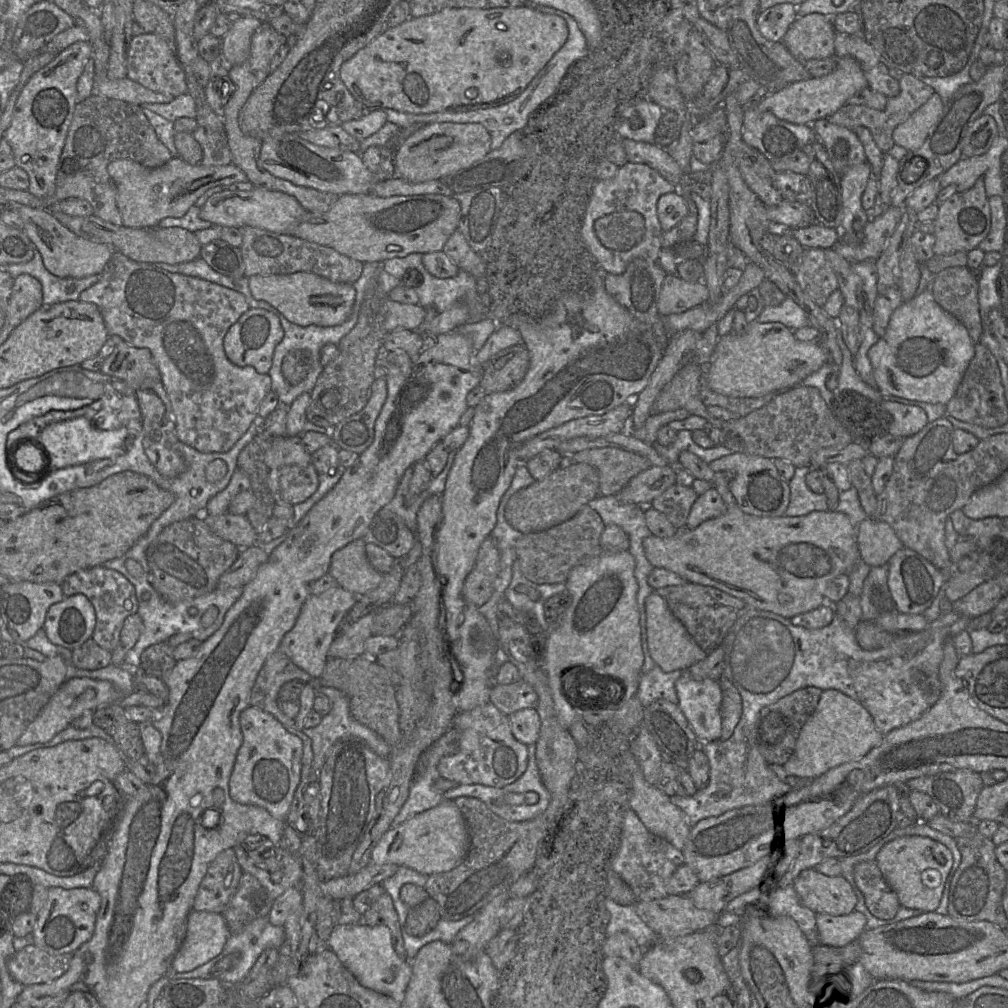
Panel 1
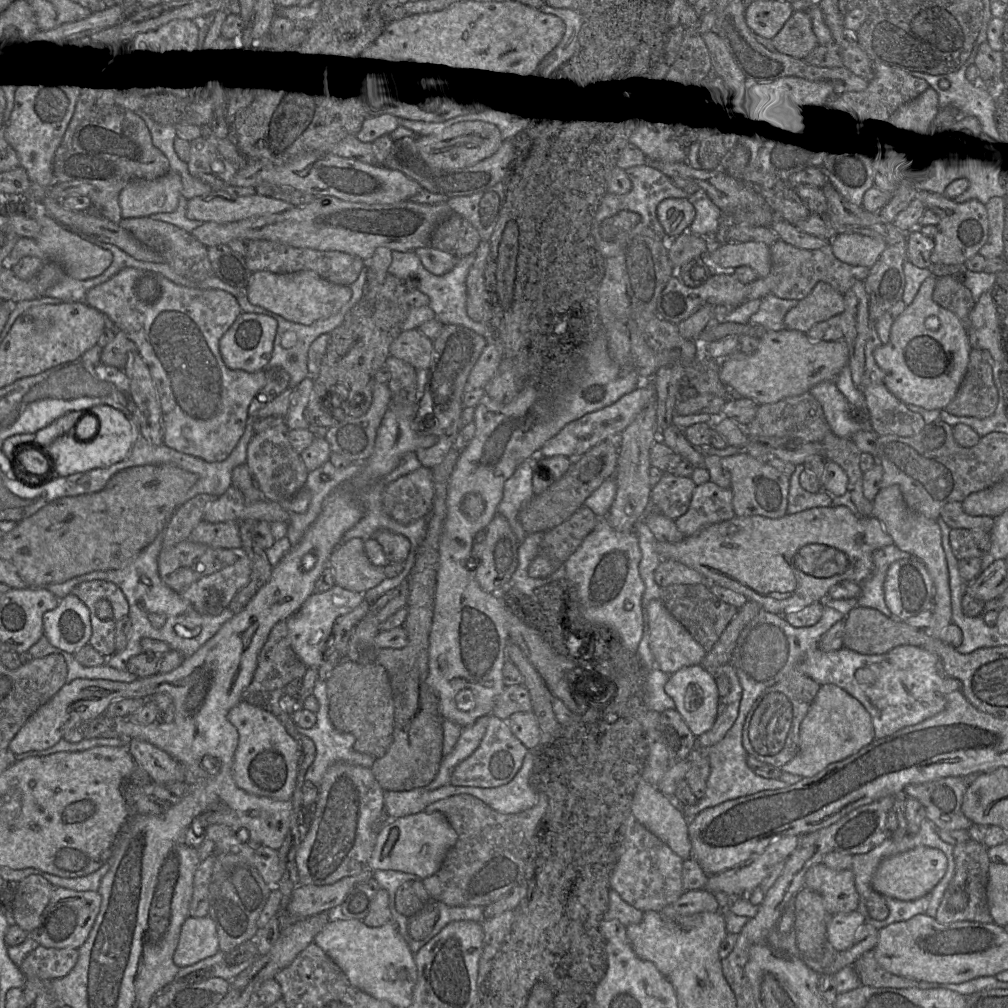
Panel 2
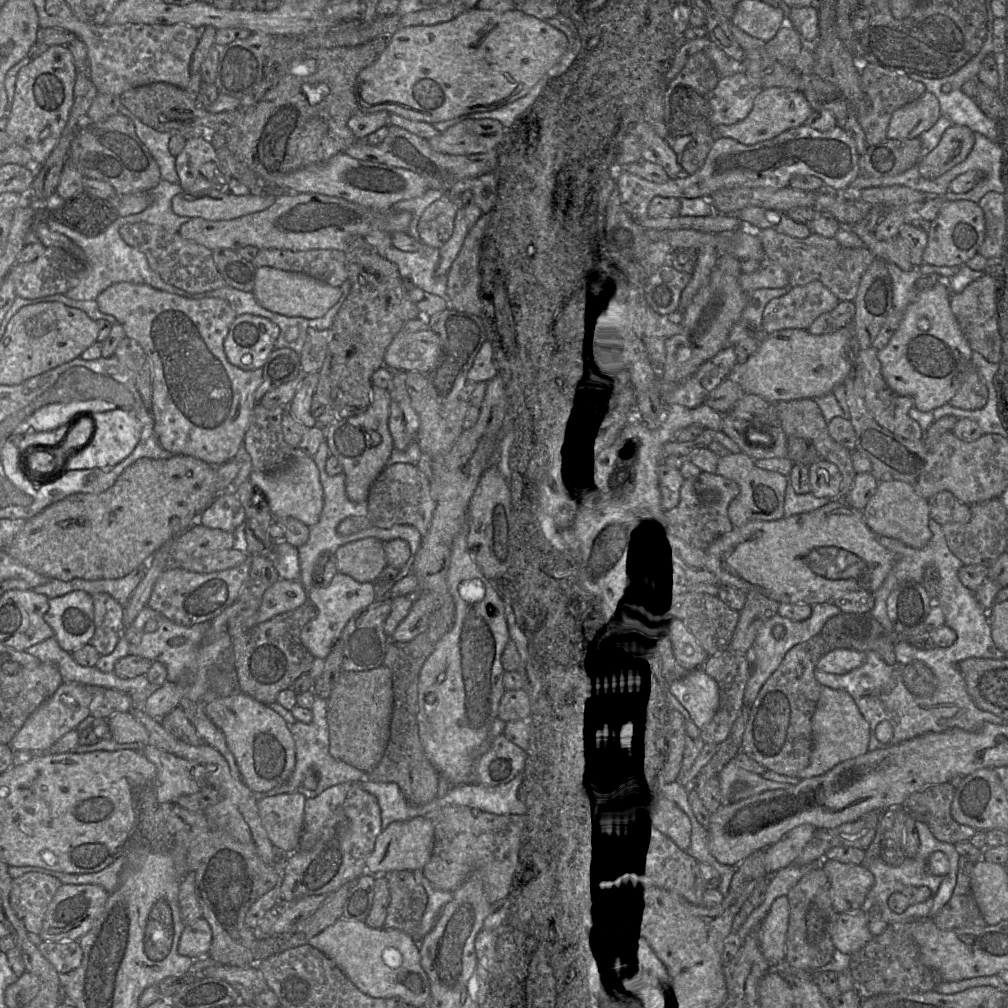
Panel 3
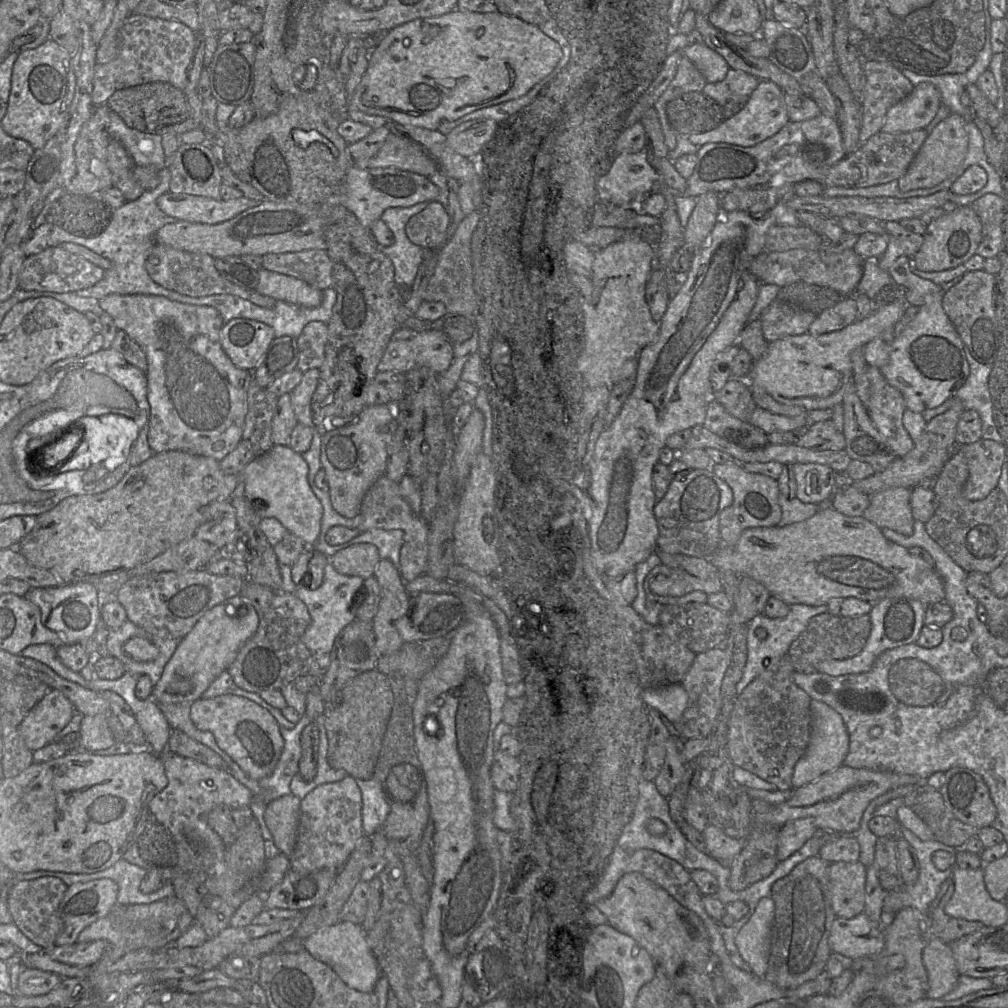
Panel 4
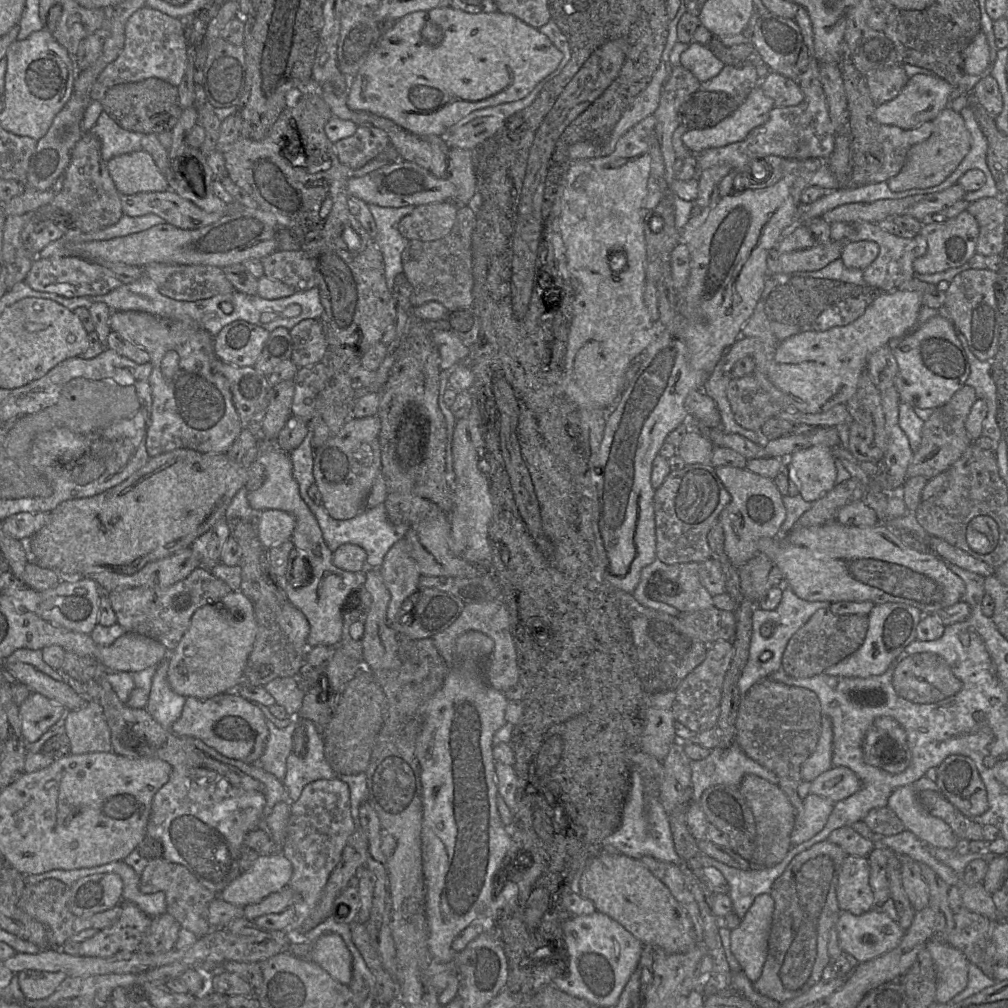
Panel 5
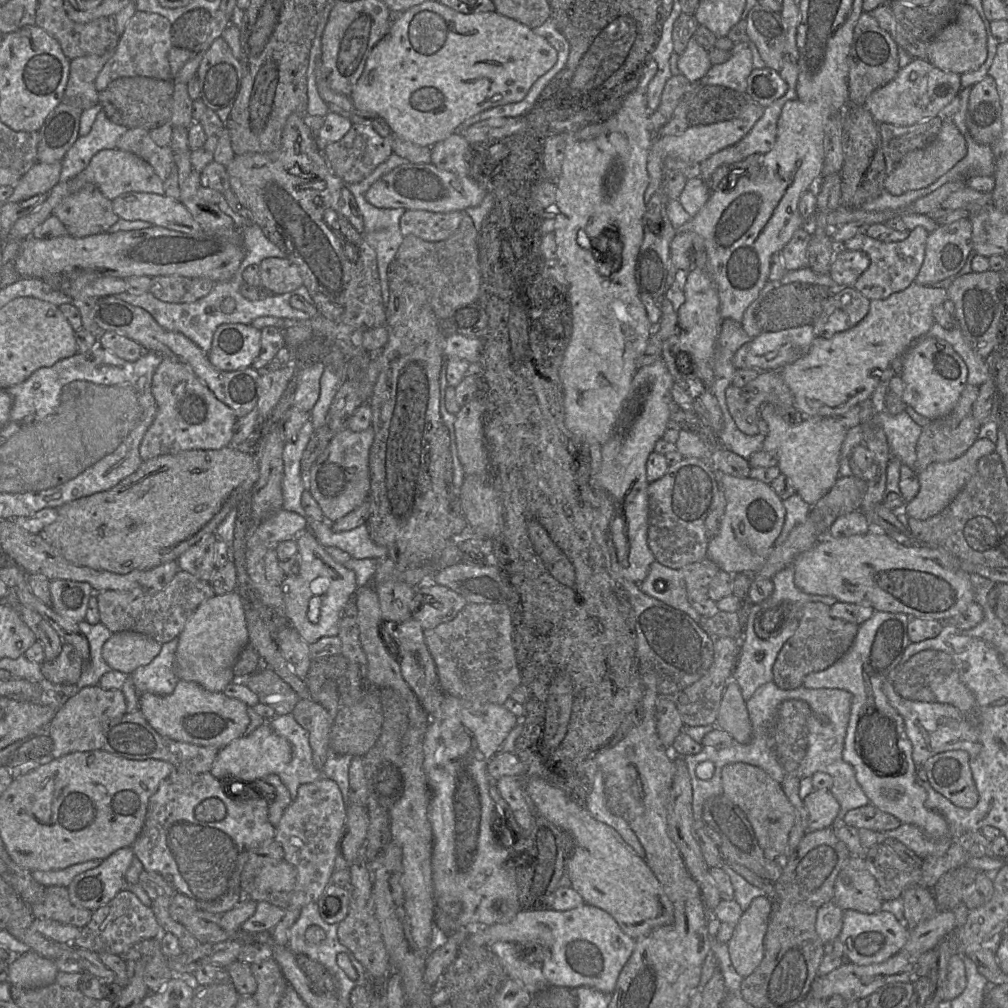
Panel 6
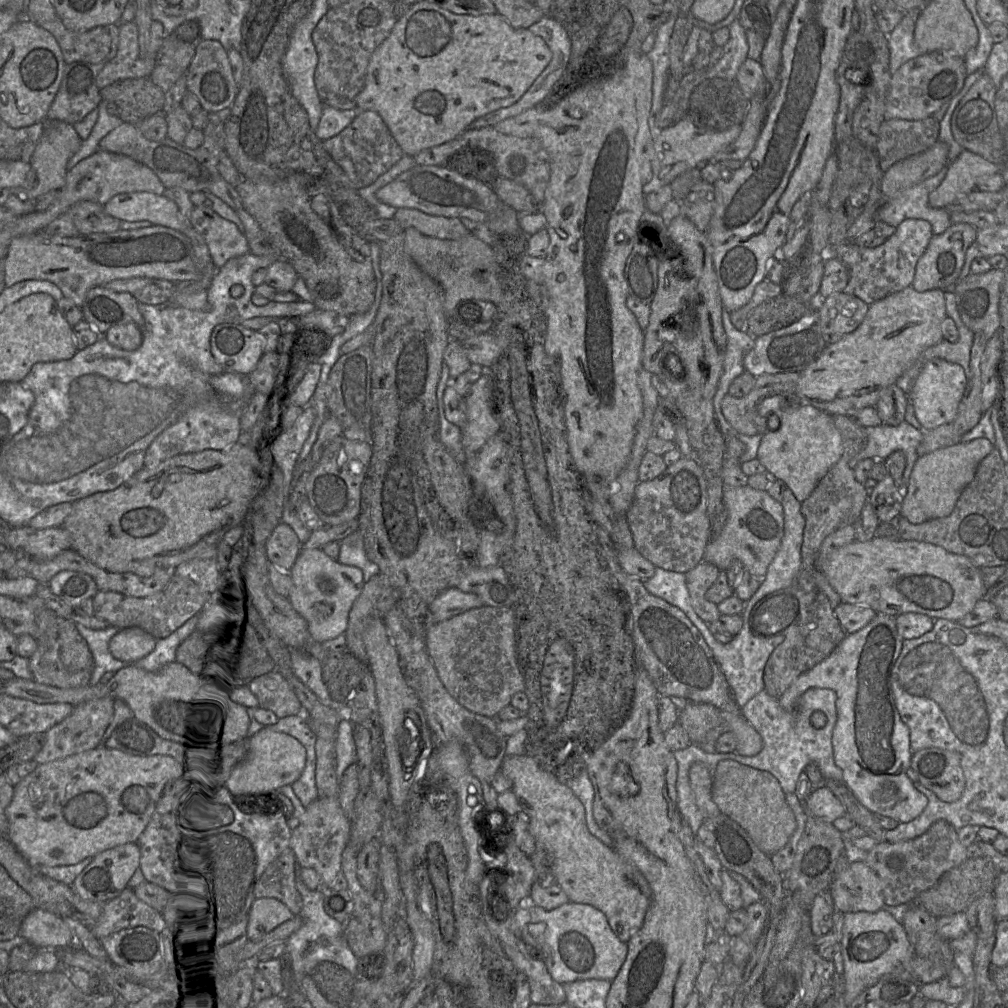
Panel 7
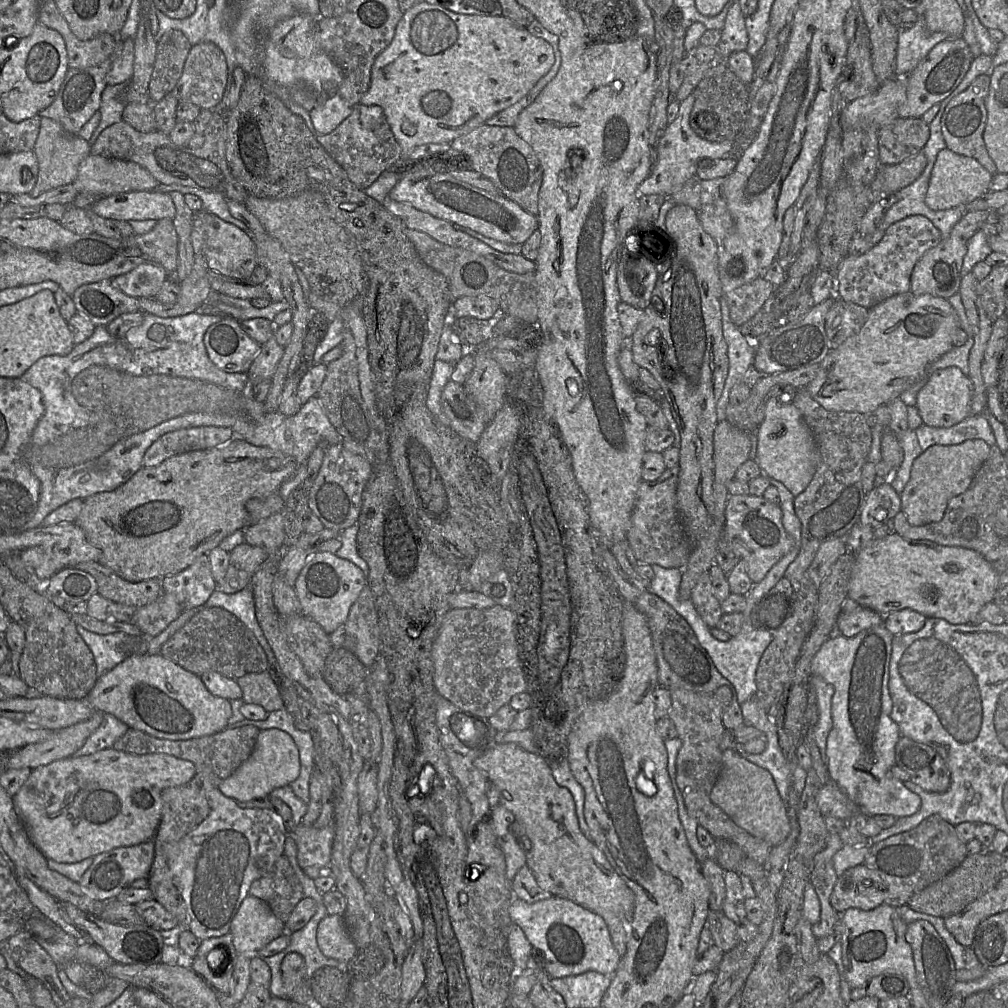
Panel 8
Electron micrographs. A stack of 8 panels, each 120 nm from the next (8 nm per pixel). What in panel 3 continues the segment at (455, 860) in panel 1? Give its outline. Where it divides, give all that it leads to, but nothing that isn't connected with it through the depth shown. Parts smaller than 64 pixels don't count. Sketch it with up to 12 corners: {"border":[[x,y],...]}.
{"border":[[425,817],[381,831],[366,872],[422,871],[434,846]]}

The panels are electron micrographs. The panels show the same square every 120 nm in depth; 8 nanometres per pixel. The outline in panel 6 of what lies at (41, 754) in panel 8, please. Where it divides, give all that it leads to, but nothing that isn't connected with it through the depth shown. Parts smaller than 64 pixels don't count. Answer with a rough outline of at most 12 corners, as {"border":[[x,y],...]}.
{"border":[[82,688],[47,727],[56,759],[103,749],[104,722],[127,713],[121,690]]}

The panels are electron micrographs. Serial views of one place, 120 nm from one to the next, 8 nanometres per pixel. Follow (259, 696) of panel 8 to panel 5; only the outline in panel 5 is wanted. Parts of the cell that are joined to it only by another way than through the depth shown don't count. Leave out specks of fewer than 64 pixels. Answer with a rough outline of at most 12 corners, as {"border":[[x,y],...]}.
{"border":[[296,677],[273,679],[264,686],[297,716],[305,692]]}

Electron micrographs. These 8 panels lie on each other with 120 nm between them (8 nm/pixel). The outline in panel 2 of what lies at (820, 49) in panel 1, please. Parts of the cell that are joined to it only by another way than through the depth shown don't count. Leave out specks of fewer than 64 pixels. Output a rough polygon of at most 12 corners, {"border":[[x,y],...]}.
{"border":[[794,11],[772,42],[806,60],[819,46],[807,11]]}

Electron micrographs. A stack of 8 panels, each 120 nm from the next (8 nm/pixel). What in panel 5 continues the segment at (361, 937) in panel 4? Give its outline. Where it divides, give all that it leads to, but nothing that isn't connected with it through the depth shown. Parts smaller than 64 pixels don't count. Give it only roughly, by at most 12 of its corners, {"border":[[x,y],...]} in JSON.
{"border":[[338,934],[321,935],[311,961],[343,985],[352,955]]}

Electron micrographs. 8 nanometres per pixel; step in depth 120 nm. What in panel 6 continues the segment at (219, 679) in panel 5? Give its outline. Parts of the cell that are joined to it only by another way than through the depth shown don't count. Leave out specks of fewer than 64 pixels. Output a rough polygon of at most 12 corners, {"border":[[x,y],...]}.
{"border":[[235,590],[179,634],[179,680],[223,692],[249,634]]}

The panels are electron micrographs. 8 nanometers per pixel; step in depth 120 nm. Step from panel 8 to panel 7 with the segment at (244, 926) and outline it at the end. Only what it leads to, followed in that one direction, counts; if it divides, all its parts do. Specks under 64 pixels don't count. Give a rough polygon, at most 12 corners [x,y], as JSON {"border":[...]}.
{"border":[[271,898],[251,901],[246,940],[260,937],[290,916]]}

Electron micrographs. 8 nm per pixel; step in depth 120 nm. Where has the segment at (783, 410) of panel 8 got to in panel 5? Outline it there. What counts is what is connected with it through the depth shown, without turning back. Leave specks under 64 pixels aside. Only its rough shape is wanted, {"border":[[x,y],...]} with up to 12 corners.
{"border":[[833,448],[799,450],[786,460],[799,494],[815,502],[836,484]]}

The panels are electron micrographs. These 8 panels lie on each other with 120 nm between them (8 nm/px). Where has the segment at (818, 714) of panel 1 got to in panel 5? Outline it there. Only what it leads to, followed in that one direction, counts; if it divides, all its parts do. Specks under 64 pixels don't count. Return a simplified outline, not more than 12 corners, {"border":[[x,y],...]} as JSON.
{"border":[[823,716],[817,747],[801,767],[813,782],[833,767],[832,722]]}

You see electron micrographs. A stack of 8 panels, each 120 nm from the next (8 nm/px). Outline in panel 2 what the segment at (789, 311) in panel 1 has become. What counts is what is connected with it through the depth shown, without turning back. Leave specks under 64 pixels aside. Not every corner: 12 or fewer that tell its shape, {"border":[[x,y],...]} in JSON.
{"border":[[768,293],[750,316],[751,326],[778,331],[799,300]]}

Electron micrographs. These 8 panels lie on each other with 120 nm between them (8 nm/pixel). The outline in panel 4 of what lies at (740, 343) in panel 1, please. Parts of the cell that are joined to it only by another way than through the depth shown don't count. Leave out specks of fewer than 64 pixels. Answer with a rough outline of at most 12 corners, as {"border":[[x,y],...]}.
{"border":[[905,301],[819,336],[769,343],[746,380],[806,411],[842,404],[851,353],[903,316]]}

